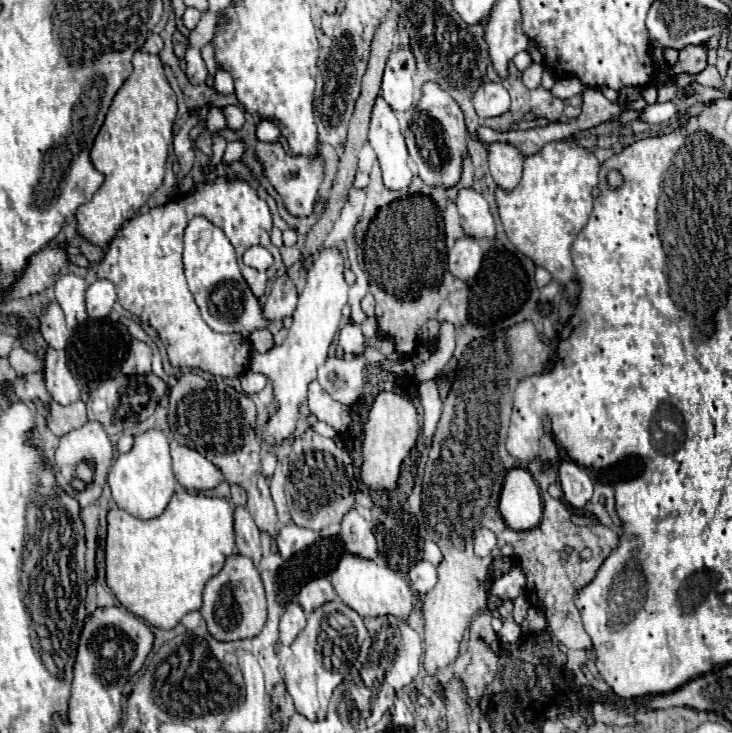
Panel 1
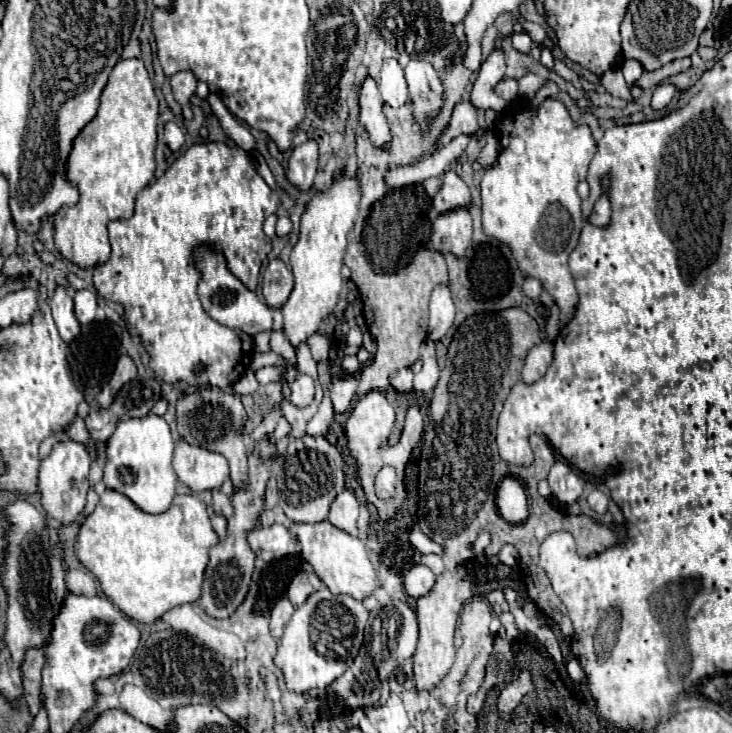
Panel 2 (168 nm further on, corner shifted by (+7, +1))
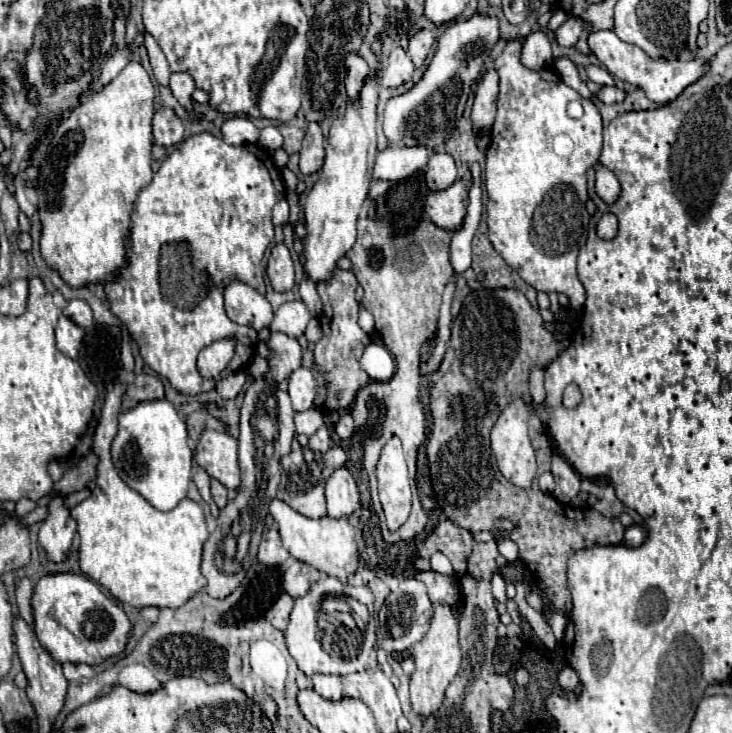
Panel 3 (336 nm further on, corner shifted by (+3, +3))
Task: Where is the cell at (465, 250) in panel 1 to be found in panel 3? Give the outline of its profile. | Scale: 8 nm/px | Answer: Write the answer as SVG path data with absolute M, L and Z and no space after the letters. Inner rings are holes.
M457 180L449 190L431 192L425 202L429 220L449 232L457 232L465 220L469 206L469 190L473 180Z

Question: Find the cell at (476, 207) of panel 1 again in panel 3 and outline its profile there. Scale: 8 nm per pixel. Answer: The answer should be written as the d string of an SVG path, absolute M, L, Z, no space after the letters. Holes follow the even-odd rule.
M445 152L433 154L433 158L429 160L425 178L427 178L427 186L429 186L431 192L447 190L457 180L455 160L449 154L445 154Z

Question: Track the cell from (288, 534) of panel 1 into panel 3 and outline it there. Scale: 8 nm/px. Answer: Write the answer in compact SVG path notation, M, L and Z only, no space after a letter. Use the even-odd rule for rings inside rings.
M271 526L261 544L259 544L259 554L257 554L257 560L261 564L267 564L267 566L281 566L283 562L287 562L291 558L291 554L283 548L281 544L281 536L279 536L279 530L275 526Z

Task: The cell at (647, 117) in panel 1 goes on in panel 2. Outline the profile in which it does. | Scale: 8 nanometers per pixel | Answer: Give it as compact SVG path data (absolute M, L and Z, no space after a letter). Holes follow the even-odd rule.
M659 84L659 86L655 86L653 98L651 98L651 106L653 106L655 110L661 110L661 108L665 108L677 94L679 94L679 90L677 90L673 84Z

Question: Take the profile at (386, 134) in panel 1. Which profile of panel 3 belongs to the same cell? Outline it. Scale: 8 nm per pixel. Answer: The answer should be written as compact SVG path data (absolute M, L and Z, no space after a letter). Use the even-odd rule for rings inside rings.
M349 54L349 58L345 60L345 66L347 66L347 76L345 76L345 88L347 88L347 96L357 102L359 100L359 94L361 94L361 88L363 84L367 82L369 74L371 74L371 68L369 64L357 56L357 54Z

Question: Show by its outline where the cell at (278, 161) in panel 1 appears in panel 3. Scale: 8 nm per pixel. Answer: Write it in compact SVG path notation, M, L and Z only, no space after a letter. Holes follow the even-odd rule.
M315 122L309 124L299 156L301 156L299 170L303 176L309 176L309 174L321 170L323 158L325 158L325 148L323 148L323 134L321 134L319 124L315 124Z

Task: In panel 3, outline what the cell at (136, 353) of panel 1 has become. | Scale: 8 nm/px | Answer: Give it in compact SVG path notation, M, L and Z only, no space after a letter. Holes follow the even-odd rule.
M117 382L105 396L101 420L93 436L93 446L101 458L97 486L87 500L71 510L79 532L79 566L85 576L99 582L123 604L139 610L149 606L179 608L205 588L205 576L199 566L209 530L203 508L191 498L181 500L171 512L161 512L117 476L109 446L117 432L117 416L125 388L127 384Z

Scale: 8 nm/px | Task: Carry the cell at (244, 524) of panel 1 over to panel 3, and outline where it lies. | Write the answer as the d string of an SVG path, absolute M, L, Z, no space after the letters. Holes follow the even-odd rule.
M211 480L211 496L219 508L223 508L227 504L227 488L217 480Z

